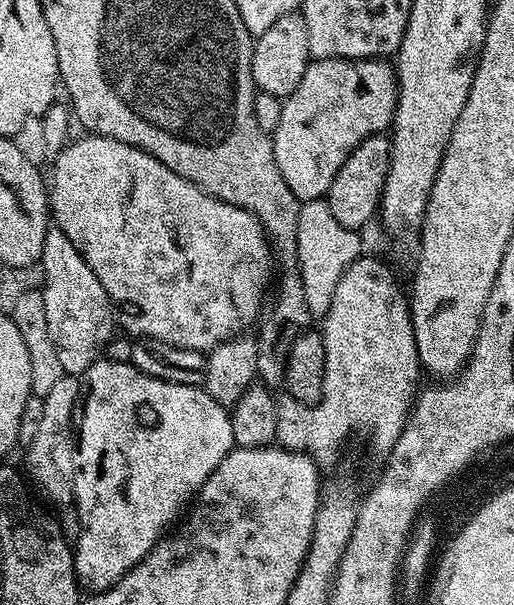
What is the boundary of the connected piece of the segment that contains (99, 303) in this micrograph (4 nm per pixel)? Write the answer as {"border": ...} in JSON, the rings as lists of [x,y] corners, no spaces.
{"border":[[[49,228],[43,242],[39,268],[43,270],[41,289],[48,331],[64,375],[84,375],[86,369],[98,359],[96,349],[102,349],[114,335],[115,309],[103,284],[61,228]]]}

